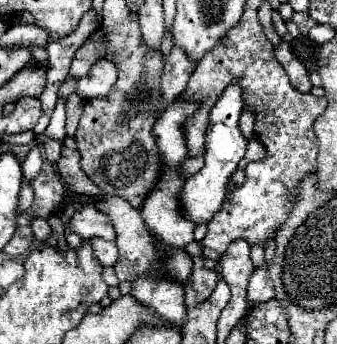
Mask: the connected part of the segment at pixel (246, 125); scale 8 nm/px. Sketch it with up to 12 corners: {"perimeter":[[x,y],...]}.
{"perimeter":[[244,112],[238,120],[244,140],[254,138],[252,122],[254,118],[250,112]]}

